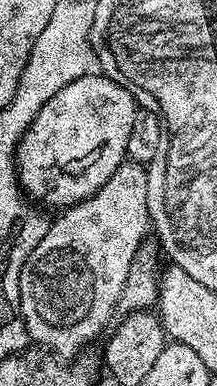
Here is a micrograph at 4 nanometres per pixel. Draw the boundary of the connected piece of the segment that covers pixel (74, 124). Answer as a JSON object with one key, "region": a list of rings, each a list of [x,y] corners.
{"region":[[[105,75],[81,77],[68,83],[68,87],[60,87],[60,91],[56,91],[56,95],[52,95],[52,99],[40,107],[40,115],[32,119],[28,131],[24,131],[18,144],[18,183],[27,198],[43,206],[69,207],[79,205],[100,187],[104,187],[106,180],[127,160],[126,148],[136,110],[134,97],[131,90]]]}

